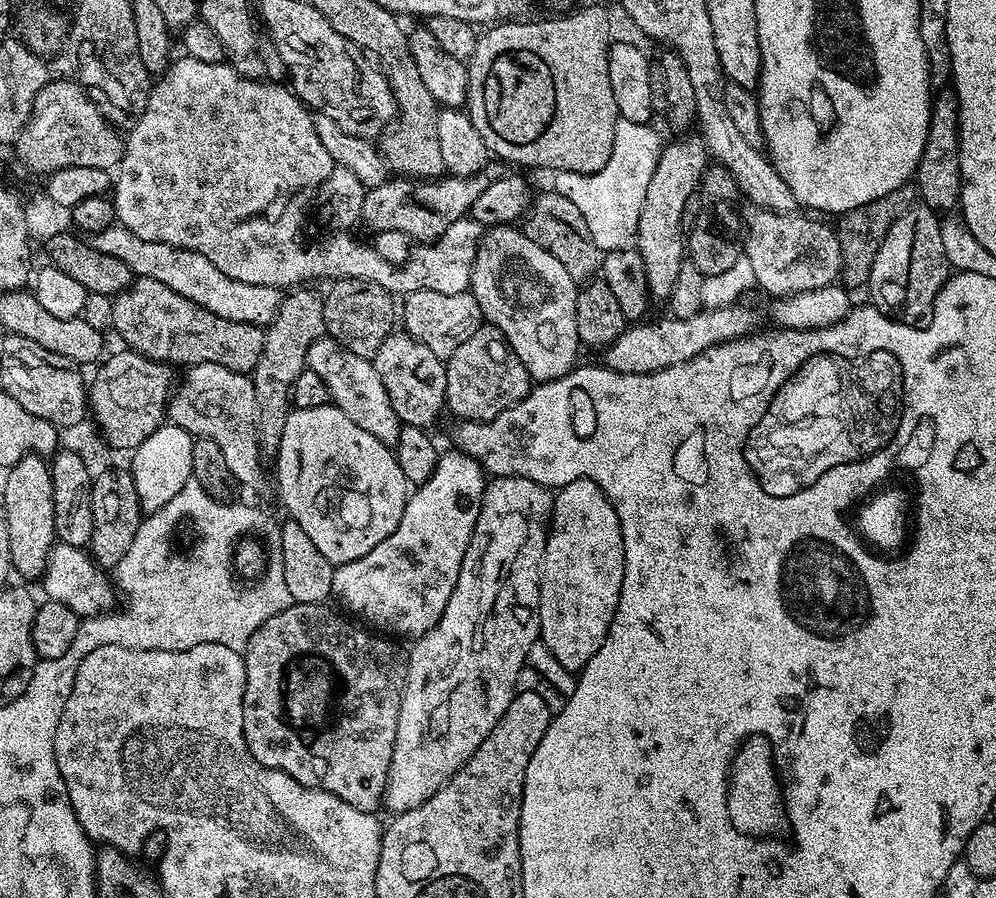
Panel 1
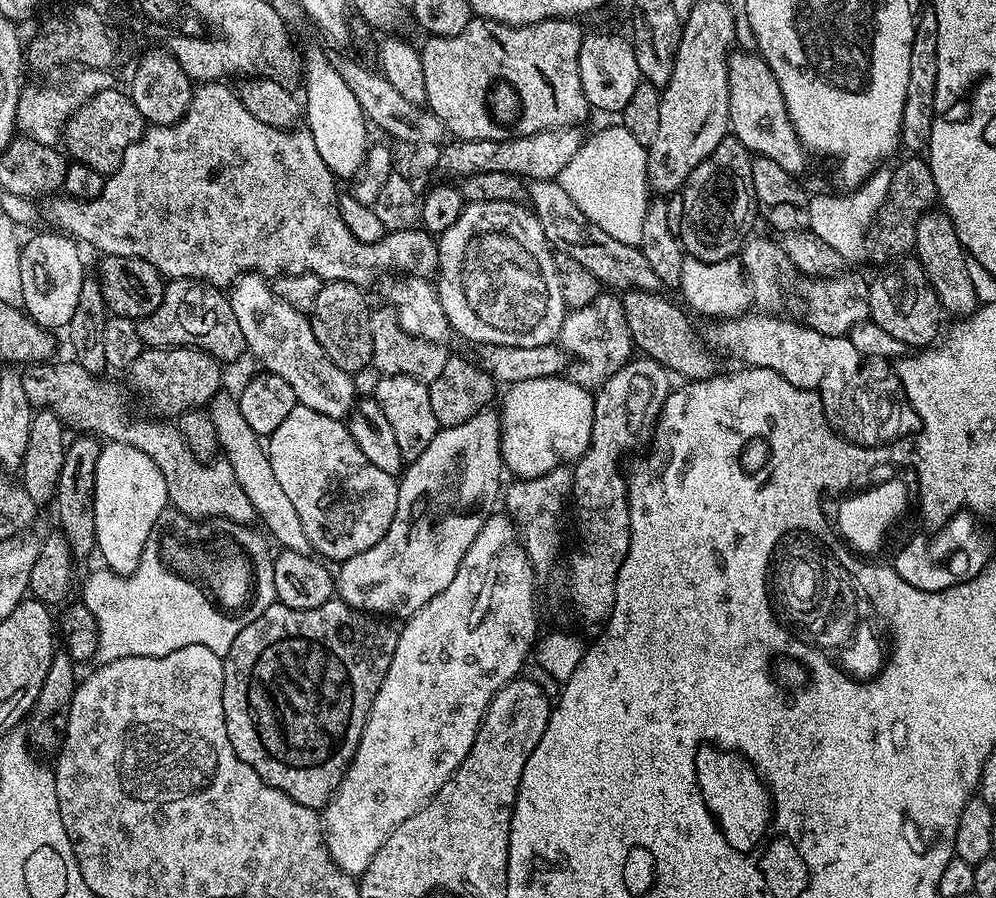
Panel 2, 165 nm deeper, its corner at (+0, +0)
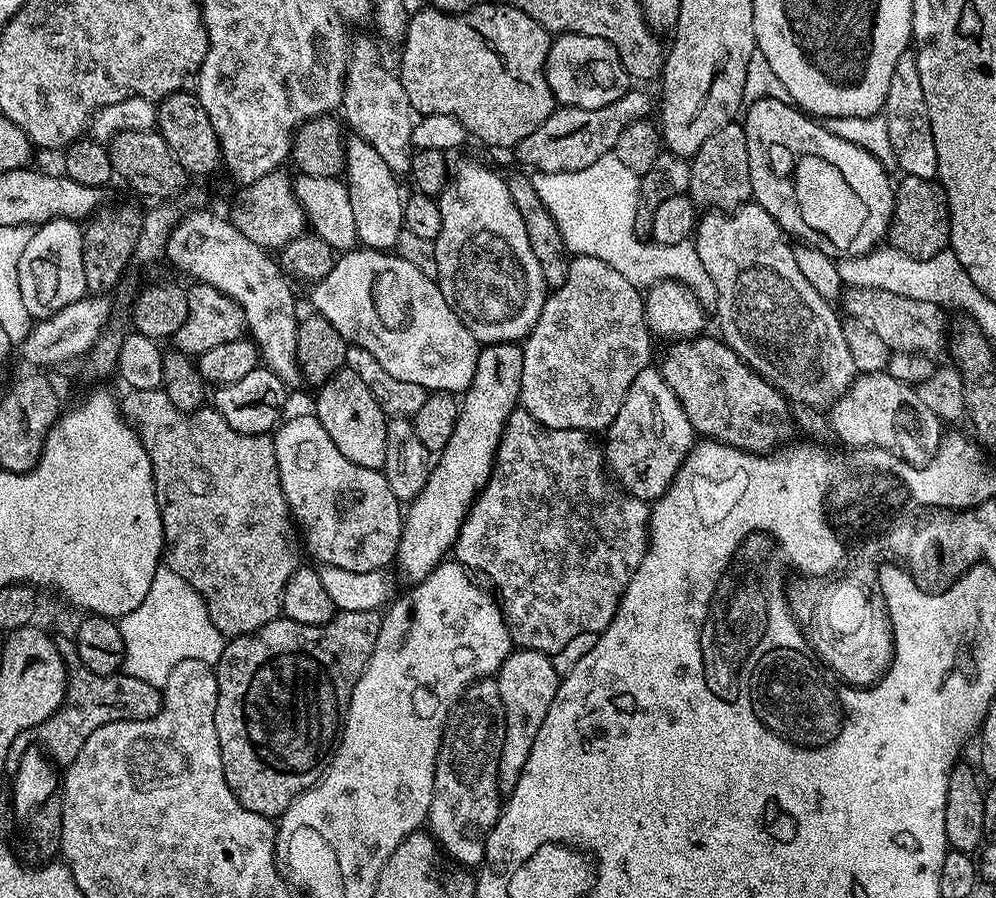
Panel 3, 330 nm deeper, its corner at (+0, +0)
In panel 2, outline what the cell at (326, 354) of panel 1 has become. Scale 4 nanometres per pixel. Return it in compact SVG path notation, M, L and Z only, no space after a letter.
M246 272L234 281L230 288L230 299L234 318L238 318L238 326L242 329L242 338L246 338L248 352L256 355L268 367L265 369L271 375L281 376L290 382L297 404L318 410L318 414L326 414L335 420L344 420L352 415L358 403L353 373L339 368L326 354L326 350L322 350L318 338L314 338L311 319L301 309L282 302L282 298L273 294L271 283L255 272Z

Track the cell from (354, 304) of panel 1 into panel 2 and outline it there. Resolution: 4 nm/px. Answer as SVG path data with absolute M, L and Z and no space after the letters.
M329 280L324 283L322 290L318 290L318 302L314 302L310 309L314 338L318 338L322 350L326 350L339 368L353 374L367 369L373 356L373 336L366 331L370 310L366 308L364 292L361 285L345 280Z

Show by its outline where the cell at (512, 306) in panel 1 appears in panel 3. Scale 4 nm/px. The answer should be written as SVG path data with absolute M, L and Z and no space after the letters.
M460 164L457 168L455 165L448 185L444 187L438 199L440 201L440 213L442 214L442 230L435 241L436 260L438 262L438 274L435 281L442 290L442 298L446 298L450 310L454 310L454 314L458 314L458 318L464 323L466 330L470 330L477 341L484 344L510 344L523 341L524 337L532 331L534 322L538 322L538 314L542 314L546 295L546 281L538 258L534 258L534 250L530 246L526 222L522 222L522 214L518 210L518 206L514 206L514 198L510 198L507 179L503 175L500 177L498 173L491 172L488 168L483 168L480 164Z

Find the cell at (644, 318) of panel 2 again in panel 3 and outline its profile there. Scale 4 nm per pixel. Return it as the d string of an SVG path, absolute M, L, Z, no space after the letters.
M708 335L677 339L669 343L672 345L665 350L660 364L658 360L658 371L664 375L666 386L674 390L678 402L686 410L686 418L690 418L693 433L709 440L720 440L724 444L741 448L743 452L768 454L779 449L794 431L789 401L769 380L760 376L751 365L745 364L743 358L724 343L723 339Z

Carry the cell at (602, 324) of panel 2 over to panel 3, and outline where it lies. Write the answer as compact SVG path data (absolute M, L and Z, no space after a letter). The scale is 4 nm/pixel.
M573 255L562 283L545 295L542 314L532 331L524 337L522 347L522 386L520 404L535 420L547 428L603 433L618 416L618 410L630 390L630 382L653 363L653 333L644 313L645 297L614 266L593 256Z

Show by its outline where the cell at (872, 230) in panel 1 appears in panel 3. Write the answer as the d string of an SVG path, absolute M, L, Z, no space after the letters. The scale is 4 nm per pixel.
M901 175L895 185L896 197L892 210L892 221L888 227L887 243L902 250L912 260L936 258L939 252L949 247L950 210L948 195L936 180Z

